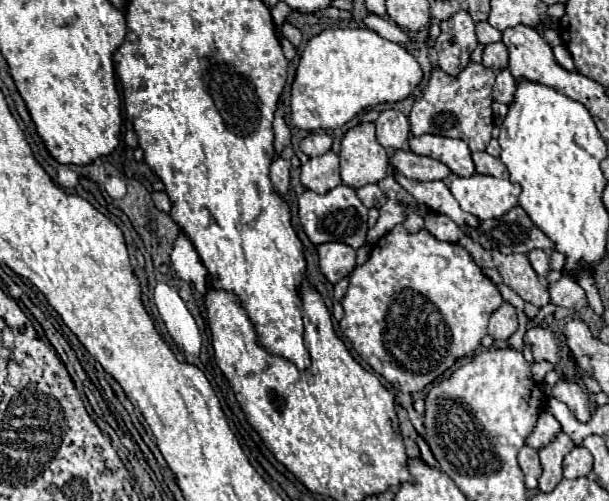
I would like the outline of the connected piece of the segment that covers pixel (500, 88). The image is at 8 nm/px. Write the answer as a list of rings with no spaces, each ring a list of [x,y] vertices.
[[[503,69],[497,75],[495,87],[493,87],[493,99],[499,103],[505,103],[505,105],[511,105],[511,99],[515,99],[515,83],[517,81],[509,73],[509,69]]]

